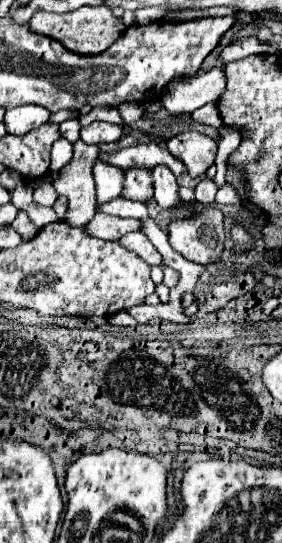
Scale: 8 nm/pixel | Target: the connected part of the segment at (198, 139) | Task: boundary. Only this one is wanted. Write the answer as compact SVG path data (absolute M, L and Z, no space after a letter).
M195 130L169 138L167 148L175 158L179 158L187 166L191 178L205 174L207 168L213 166L217 154L217 142Z

